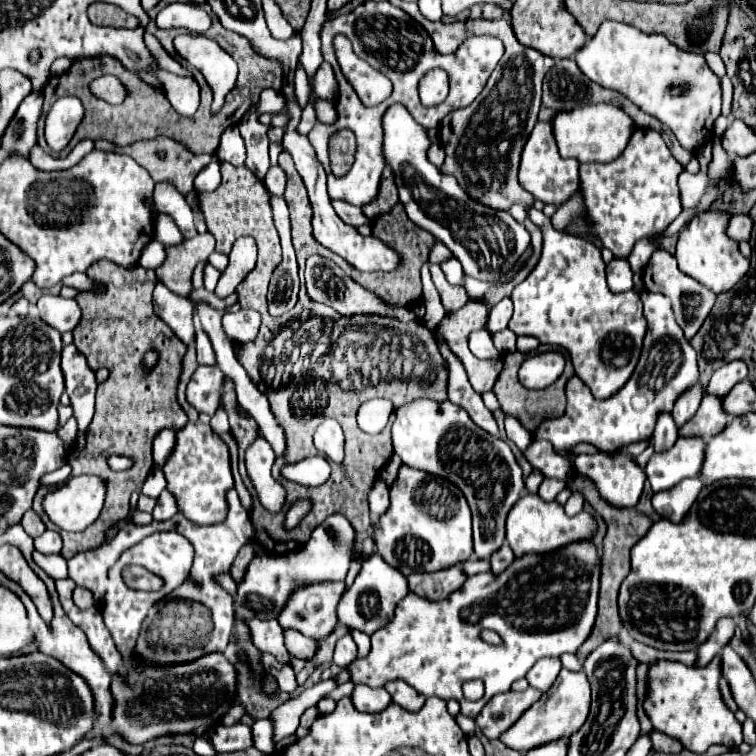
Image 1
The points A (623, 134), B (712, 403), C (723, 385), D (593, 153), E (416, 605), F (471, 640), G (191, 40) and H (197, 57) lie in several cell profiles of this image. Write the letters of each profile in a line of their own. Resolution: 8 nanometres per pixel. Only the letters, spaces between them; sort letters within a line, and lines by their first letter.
A D
B
C
E F
G H

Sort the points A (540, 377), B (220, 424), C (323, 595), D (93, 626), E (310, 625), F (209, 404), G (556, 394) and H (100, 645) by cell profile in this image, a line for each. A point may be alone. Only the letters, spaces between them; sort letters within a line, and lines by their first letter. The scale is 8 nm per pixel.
A
B
C E
D H
F
G

